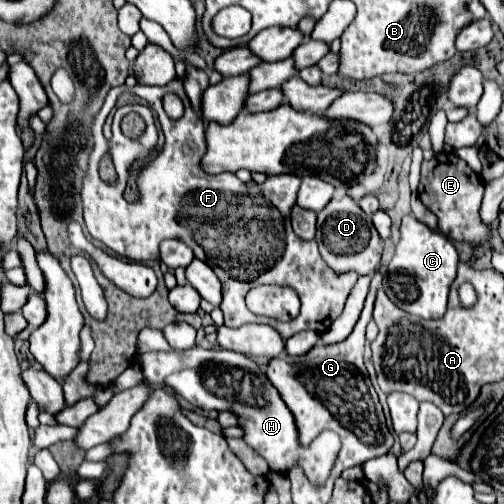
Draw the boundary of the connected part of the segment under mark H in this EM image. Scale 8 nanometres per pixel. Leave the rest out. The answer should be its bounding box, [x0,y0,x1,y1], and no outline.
[138,349,340,487]

